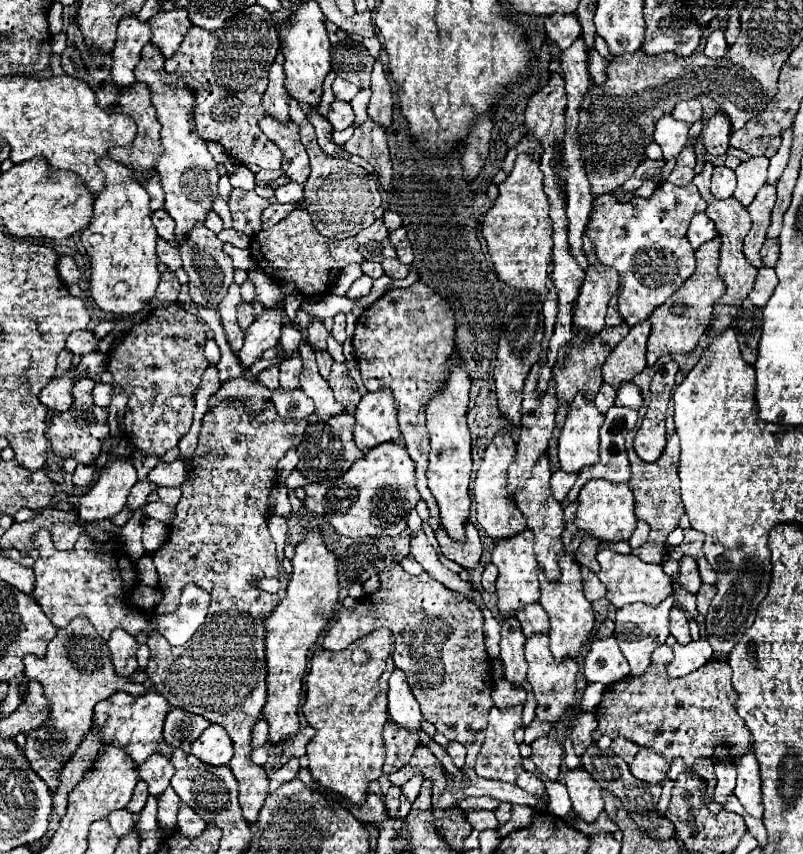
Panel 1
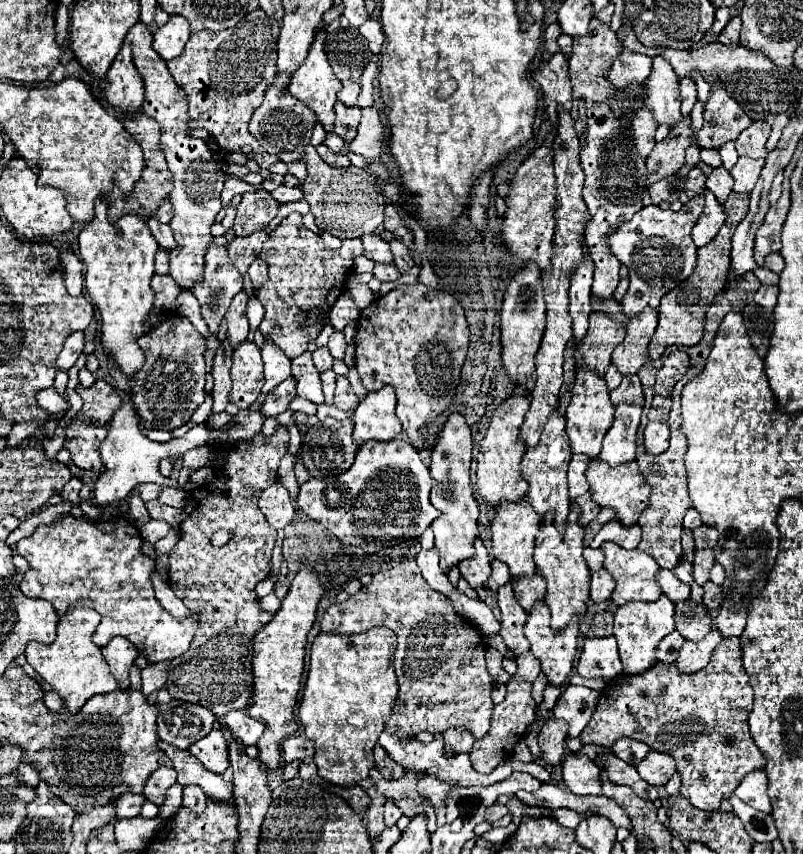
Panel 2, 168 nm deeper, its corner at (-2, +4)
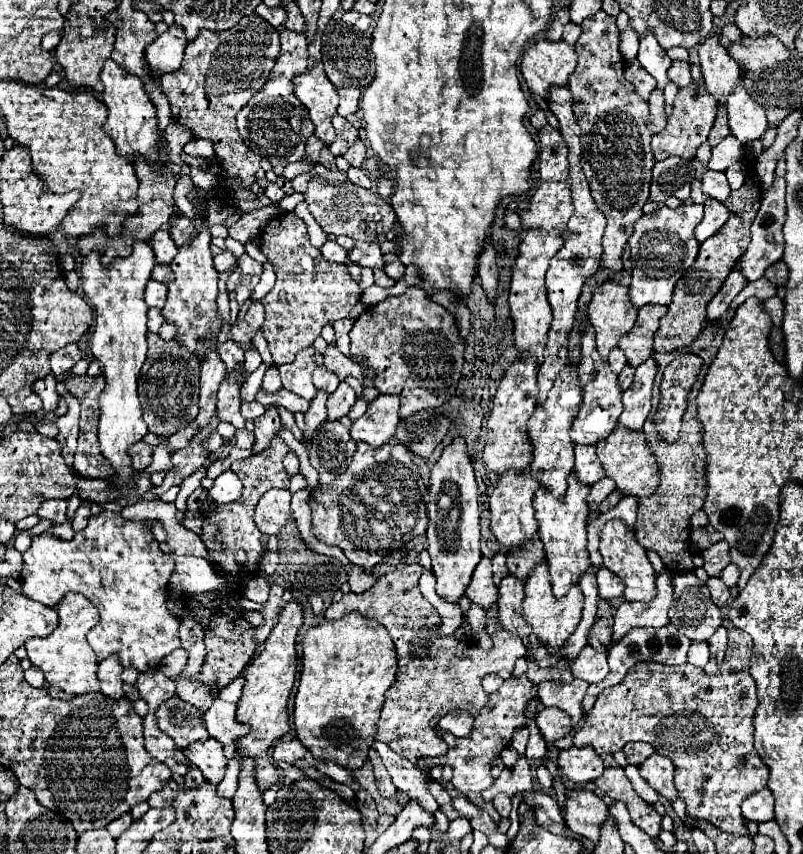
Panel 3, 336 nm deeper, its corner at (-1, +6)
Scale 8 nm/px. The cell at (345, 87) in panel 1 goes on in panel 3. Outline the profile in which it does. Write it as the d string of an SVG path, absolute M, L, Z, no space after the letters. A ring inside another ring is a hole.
M356 86L352 88L342 88L340 92L340 106L338 106L338 114L340 116L348 116L354 114L358 110L358 102L360 102L360 90Z

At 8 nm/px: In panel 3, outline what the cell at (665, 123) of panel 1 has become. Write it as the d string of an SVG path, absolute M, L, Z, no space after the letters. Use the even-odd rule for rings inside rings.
M646 32L644 36L640 36L640 52L638 52L638 62L658 80L658 88L664 88L670 78L668 78L668 68L672 64L672 60L666 56L666 52L658 46L656 38Z

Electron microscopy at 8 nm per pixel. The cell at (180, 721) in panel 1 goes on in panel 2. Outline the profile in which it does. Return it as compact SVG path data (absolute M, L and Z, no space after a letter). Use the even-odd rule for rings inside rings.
M171 700L159 706L157 732L163 742L171 742L173 746L187 750L191 744L211 732L213 722L215 716L211 714L211 710L199 704Z

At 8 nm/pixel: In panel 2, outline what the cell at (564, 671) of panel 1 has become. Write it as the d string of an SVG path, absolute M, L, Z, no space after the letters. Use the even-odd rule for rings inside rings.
M537 604L531 614L529 620L525 624L525 636L531 644L531 654L541 662L541 672L547 676L551 686L561 688L565 684L565 680L569 678L571 670L573 670L573 660L575 660L575 650L577 650L577 634L579 634L579 626L575 620L571 620L571 624L567 626L567 630L563 632L555 632L551 628L551 616L549 616L549 608L547 604Z

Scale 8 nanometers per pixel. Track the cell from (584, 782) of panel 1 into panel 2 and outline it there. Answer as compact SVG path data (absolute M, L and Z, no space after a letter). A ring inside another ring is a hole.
M567 756L563 760L563 782L573 794L601 794L599 766L585 756Z

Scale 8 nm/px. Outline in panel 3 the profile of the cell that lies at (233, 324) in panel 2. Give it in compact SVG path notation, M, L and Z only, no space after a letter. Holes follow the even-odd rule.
M228 340L228 342L220 344L218 346L218 356L224 362L228 374L232 374L234 368L238 368L238 364L244 362L244 352L242 352L242 348L234 340Z

